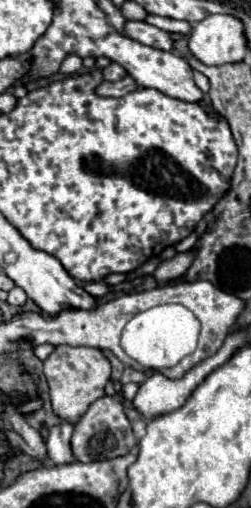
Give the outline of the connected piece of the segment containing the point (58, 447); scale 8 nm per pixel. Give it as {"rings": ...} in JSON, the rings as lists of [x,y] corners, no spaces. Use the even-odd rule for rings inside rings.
{"rings":[[[60,422],[50,428],[50,434],[46,438],[48,456],[54,464],[68,464],[74,462],[72,450],[70,450],[70,436],[74,426],[70,422]]]}

